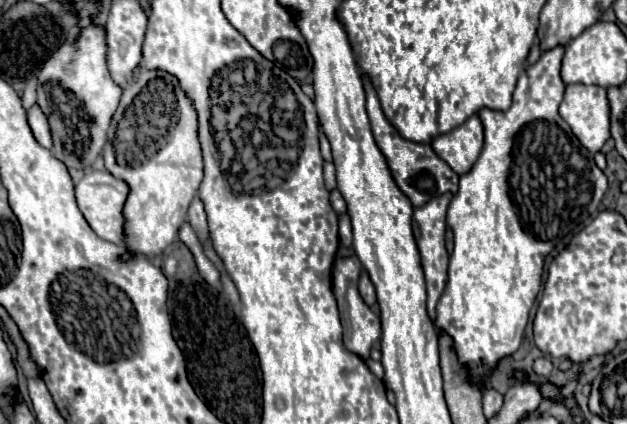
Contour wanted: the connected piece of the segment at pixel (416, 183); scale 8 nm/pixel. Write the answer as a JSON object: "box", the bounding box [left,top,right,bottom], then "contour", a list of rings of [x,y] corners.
{"box":[364,80,458,208],"contour":[[[368,80],[364,82],[364,88],[366,88],[366,112],[368,112],[368,118],[370,118],[370,124],[372,124],[374,140],[378,144],[380,152],[386,156],[392,178],[396,180],[398,188],[410,198],[412,206],[414,208],[424,206],[428,200],[432,200],[436,196],[442,196],[446,192],[450,192],[454,196],[456,188],[458,188],[458,176],[452,172],[452,168],[442,158],[438,158],[436,152],[428,144],[414,144],[414,142],[404,140],[394,130],[394,126],[386,120],[386,116],[382,114],[378,96],[376,96],[376,92],[374,92],[374,88],[370,86]]]}

